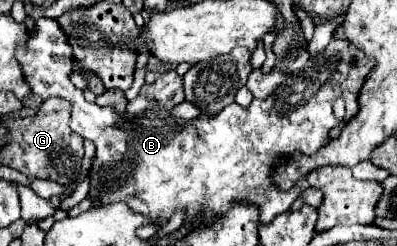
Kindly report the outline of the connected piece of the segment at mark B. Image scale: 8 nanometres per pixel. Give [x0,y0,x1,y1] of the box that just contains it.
[17,18,373,230]

